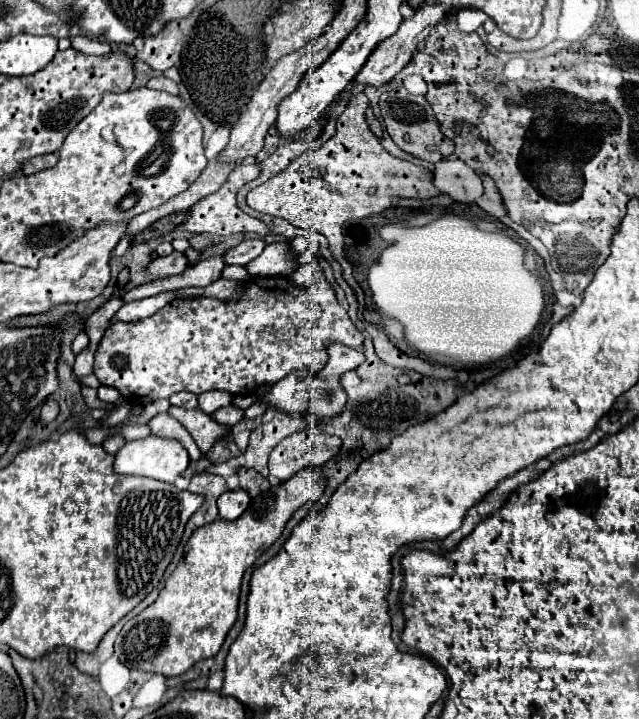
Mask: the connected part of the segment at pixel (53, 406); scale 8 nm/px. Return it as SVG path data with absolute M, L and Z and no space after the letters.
M46 400L46 402L42 404L40 418L42 418L42 422L54 422L56 416L58 416L58 412L60 412L58 402L56 402L56 400Z

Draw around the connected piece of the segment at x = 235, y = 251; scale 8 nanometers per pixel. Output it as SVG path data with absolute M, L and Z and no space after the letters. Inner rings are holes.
M252 238L252 240L244 240L240 242L236 248L230 248L226 254L224 254L224 264L232 266L246 266L250 260L254 260L256 256L262 254L264 250L264 240L258 240L258 238Z

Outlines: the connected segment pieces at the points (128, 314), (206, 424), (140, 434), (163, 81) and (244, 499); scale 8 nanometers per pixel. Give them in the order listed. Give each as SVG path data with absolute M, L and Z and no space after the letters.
M162 292L158 296L150 296L150 298L142 298L142 300L134 300L124 304L116 316L112 318L112 322L132 322L132 320L144 320L152 314L156 314L160 308L164 308L168 302L174 300L174 292Z
M172 406L168 414L172 418L176 418L192 434L200 452L208 452L212 448L212 444L216 444L218 438L222 438L230 432L226 426L220 426L220 424L216 426L216 422L210 416L206 416L200 408L184 410L184 408Z
M126 426L126 428L122 430L122 436L124 436L126 440L144 438L144 436L148 436L148 434L150 434L150 428L148 428L148 426Z
M152 78L152 80L148 80L148 84L146 84L148 88L154 88L154 90L164 90L164 92L168 92L168 94L178 94L178 86L176 86L176 82L172 82L172 80L168 80L168 78Z
M228 490L218 498L220 518L236 520L246 512L248 504L250 504L250 496L244 490Z

